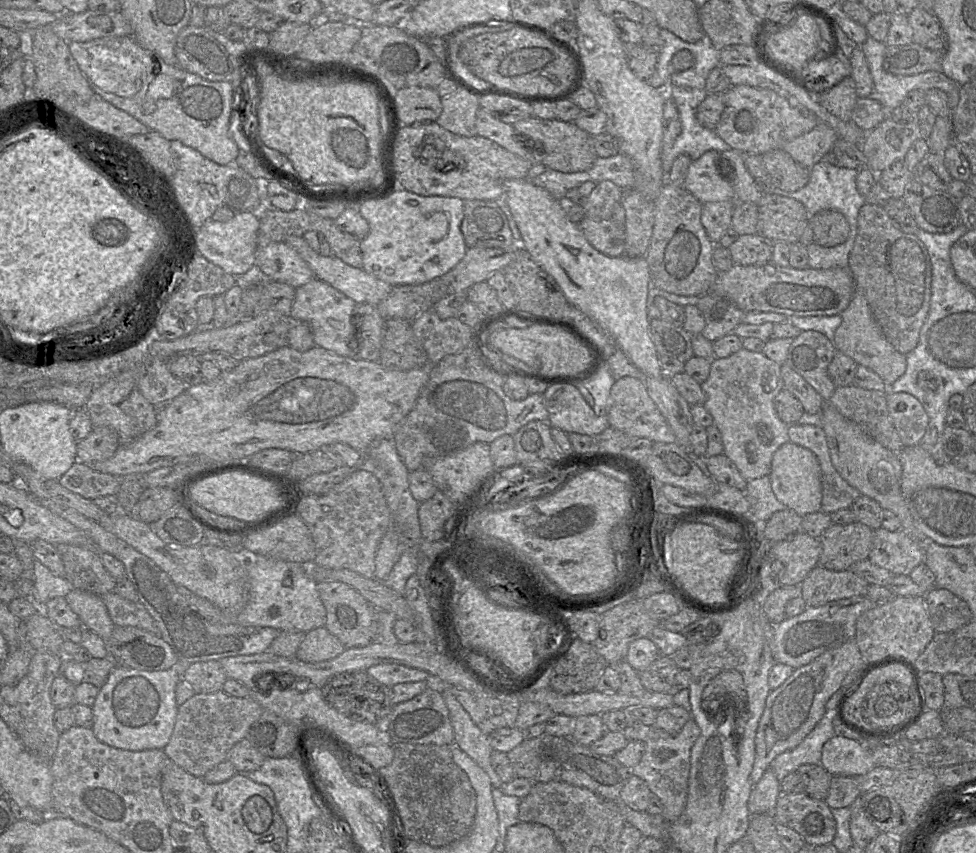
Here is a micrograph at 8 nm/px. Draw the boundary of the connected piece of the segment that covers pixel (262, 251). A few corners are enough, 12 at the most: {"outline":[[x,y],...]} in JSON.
{"outline":[[284,241],[259,246],[268,280],[295,289],[316,278]]}

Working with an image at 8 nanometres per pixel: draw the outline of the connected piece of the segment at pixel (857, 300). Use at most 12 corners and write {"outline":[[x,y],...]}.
{"outline":[[855,288],[834,334],[837,351],[891,386],[906,371]]}

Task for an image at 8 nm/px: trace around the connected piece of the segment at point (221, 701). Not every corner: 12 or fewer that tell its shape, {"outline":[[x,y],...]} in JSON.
{"outline":[[195,694],[178,706],[167,757],[201,777],[264,709],[251,697]]}

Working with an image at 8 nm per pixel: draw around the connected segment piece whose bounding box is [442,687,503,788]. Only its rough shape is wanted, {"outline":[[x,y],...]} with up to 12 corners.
{"outline":[[442,689],[454,744],[488,774],[503,782],[490,763],[493,749],[470,715]]}

